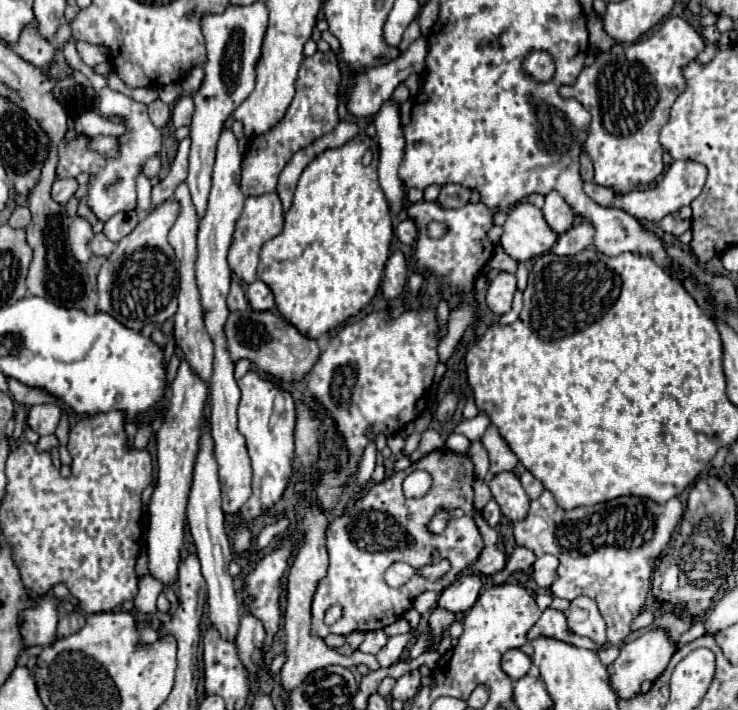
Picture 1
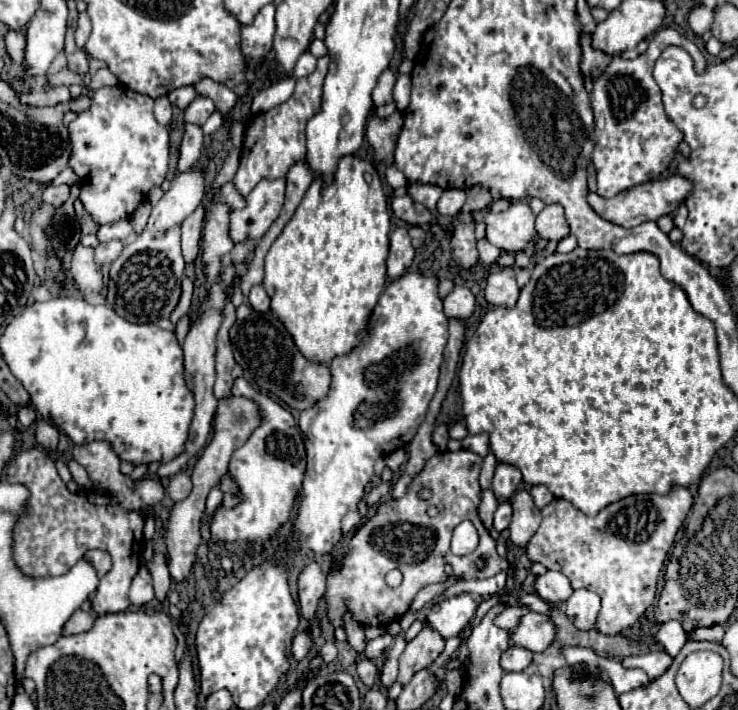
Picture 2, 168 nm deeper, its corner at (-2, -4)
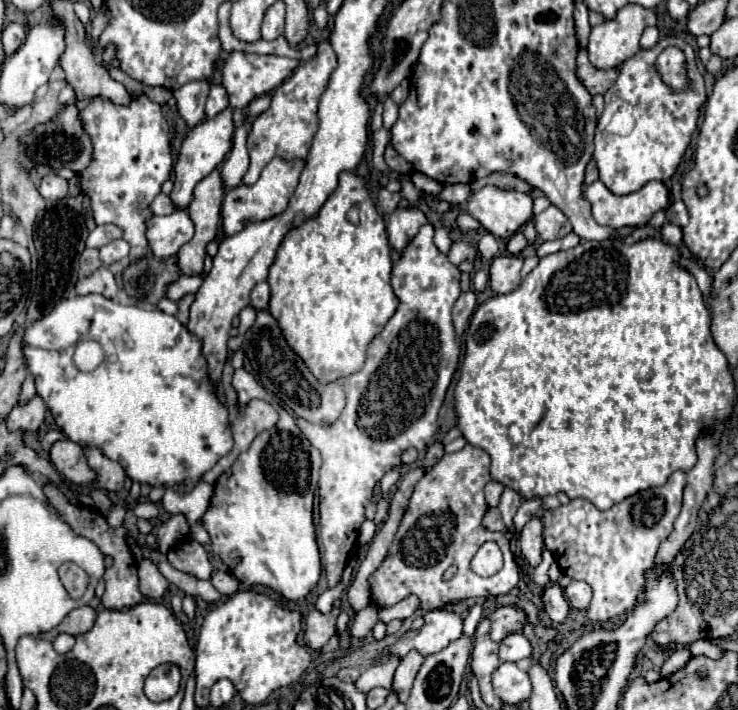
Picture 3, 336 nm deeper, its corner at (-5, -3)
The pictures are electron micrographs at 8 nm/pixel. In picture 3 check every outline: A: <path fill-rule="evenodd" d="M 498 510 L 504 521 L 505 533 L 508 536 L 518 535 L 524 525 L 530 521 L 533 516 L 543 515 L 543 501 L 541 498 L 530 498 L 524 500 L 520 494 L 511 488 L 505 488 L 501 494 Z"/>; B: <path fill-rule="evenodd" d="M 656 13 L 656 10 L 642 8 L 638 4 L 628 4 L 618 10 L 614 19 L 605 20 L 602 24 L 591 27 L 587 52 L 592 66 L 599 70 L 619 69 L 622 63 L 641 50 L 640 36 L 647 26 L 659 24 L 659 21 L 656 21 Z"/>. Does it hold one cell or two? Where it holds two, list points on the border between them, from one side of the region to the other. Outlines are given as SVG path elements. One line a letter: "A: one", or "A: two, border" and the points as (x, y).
A: two, border (524, 500), (512, 518), (512, 525), (518, 531)
B: one

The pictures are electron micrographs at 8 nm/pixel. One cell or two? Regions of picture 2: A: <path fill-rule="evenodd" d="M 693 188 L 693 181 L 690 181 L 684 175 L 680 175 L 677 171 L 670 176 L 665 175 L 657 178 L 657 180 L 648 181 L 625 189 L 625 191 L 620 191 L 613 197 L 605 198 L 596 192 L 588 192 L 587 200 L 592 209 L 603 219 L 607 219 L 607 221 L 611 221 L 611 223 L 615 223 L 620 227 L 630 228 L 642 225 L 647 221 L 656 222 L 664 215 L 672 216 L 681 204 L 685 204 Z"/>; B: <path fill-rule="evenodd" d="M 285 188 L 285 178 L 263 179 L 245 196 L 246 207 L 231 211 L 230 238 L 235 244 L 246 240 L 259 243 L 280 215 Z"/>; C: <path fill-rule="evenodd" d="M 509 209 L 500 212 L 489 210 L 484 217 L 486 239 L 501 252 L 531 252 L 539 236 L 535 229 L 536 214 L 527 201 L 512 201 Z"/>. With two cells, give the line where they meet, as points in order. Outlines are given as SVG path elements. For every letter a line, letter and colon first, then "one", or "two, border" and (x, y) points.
A: one
B: one
C: one

